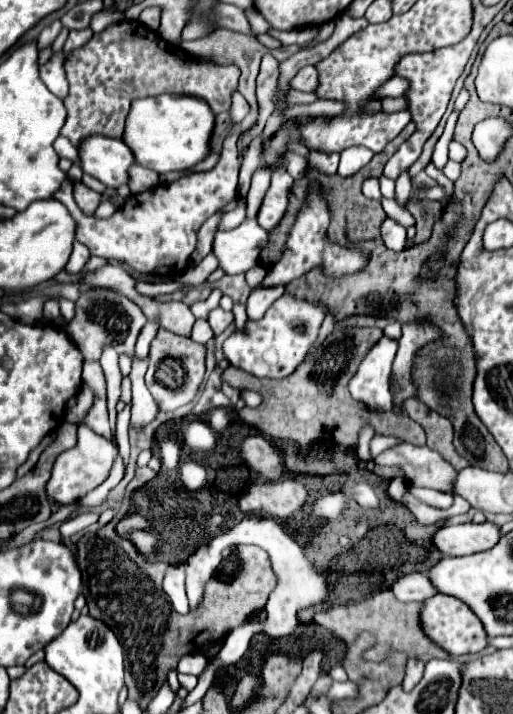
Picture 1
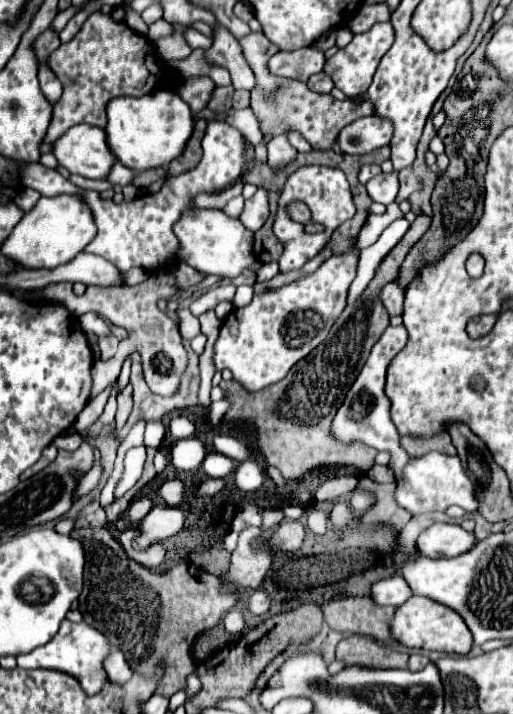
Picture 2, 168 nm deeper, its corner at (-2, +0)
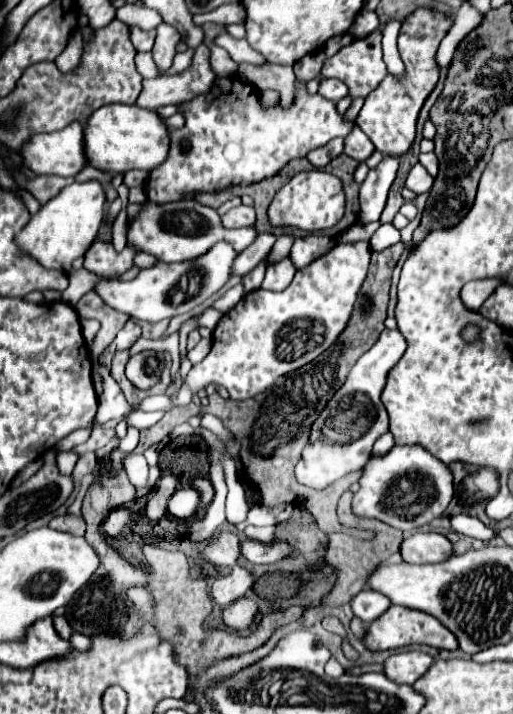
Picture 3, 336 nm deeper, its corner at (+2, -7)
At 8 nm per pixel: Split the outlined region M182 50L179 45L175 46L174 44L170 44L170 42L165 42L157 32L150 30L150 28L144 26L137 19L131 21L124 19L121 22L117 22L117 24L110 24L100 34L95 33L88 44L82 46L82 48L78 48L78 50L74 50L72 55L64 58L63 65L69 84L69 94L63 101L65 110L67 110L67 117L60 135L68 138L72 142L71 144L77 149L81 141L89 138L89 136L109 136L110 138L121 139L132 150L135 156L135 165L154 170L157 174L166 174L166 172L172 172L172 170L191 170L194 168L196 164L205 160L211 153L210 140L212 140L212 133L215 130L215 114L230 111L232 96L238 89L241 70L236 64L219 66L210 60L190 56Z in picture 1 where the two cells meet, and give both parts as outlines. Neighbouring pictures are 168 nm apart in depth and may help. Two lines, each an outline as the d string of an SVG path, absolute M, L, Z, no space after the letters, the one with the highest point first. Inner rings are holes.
M137 19L122 20L110 24L100 34L94 34L88 44L74 50L72 55L64 58L64 68L69 84L69 94L63 101L67 117L60 135L68 138L77 149L89 136L109 136L122 139L129 108L134 100L159 94L189 95L205 100L213 113L230 111L232 96L238 89L241 70L236 64L219 66L214 62L190 56L179 45L165 42L157 32L150 30Z
M159 94L140 98L129 108L123 138L135 156L135 165L166 174L172 170L191 170L210 155L210 140L216 115L210 105L189 95Z

